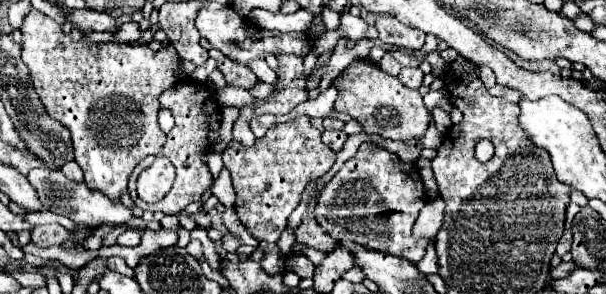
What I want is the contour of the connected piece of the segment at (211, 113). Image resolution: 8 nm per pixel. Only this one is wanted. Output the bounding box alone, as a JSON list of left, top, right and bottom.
[129,78,221,214]

